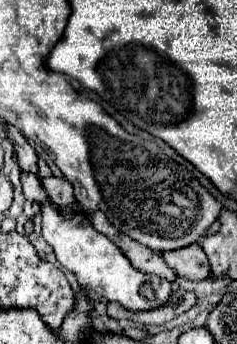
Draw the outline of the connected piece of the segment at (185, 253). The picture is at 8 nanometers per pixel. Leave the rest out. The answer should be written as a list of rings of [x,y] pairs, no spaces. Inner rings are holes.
[[[199,243],[177,249],[177,251],[167,251],[167,253],[163,253],[163,259],[177,275],[181,275],[189,281],[201,281],[201,279],[209,277],[209,273],[211,273],[209,259]]]

